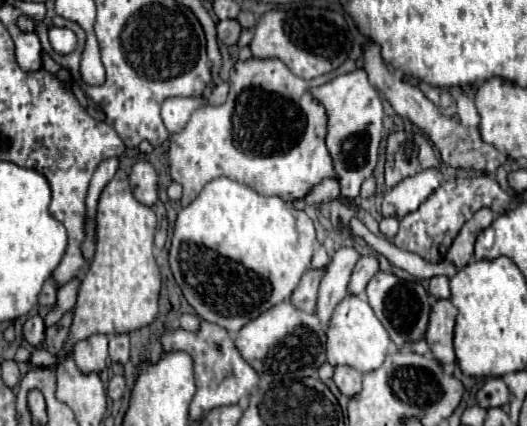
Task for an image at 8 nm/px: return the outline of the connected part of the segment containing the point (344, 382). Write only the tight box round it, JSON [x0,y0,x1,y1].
[333,365,363,397]

